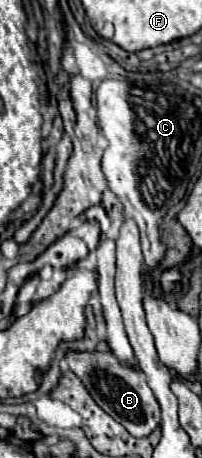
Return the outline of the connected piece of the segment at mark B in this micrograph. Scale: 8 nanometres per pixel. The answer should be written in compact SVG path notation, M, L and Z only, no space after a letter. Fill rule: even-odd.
M68 353L66 361L70 369L80 377L80 381L90 391L92 399L118 423L122 423L134 437L146 437L160 425L160 409L156 397L146 385L146 377L134 369L122 369L112 353Z

